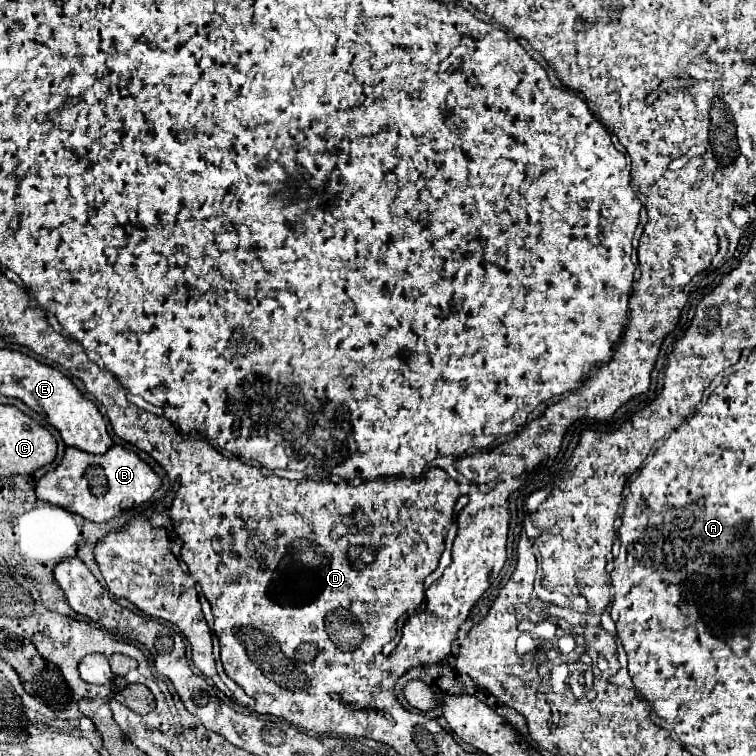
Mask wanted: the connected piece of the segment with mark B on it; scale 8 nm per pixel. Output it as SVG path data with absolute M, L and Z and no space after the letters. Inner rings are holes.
M112 446L106 454L88 454L78 448L66 448L60 466L40 478L36 496L42 502L58 504L64 510L74 512L86 520L106 522L148 502L160 486L162 482L156 472L144 460L140 460L136 452L124 446ZM64 480L70 482L70 488L62 486Z

